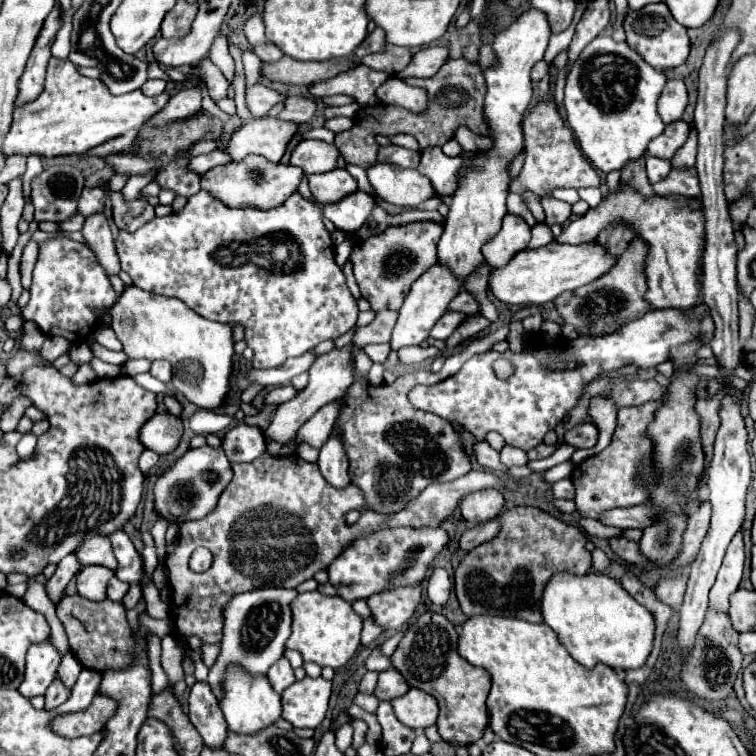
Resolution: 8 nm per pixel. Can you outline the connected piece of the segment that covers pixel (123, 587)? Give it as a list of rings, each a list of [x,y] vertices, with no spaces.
[[[112,577],[108,581],[108,587],[106,587],[106,597],[112,599],[112,601],[122,601],[122,597],[126,595],[126,591],[128,591],[128,585],[124,581]]]

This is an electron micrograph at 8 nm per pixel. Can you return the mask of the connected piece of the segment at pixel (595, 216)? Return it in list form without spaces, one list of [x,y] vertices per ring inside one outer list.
[[[618,183],[616,189],[608,191],[608,195],[600,201],[596,209],[590,209],[586,215],[572,221],[564,227],[558,243],[584,243],[594,241],[600,231],[614,229],[622,225],[642,237],[648,247],[648,255],[644,259],[646,273],[646,295],[652,309],[680,309],[690,311],[696,305],[702,305],[702,285],[700,285],[700,259],[706,245],[704,235],[704,205],[702,197],[684,197],[684,195],[654,195],[646,197],[638,193],[628,183]]]

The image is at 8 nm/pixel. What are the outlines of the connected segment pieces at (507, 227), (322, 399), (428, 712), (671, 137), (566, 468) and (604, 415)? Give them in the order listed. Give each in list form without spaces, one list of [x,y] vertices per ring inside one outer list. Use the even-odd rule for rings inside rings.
[[[508,213],[502,221],[500,231],[484,243],[482,253],[488,265],[498,267],[504,265],[504,261],[508,261],[510,255],[526,249],[528,241],[530,241],[530,227],[526,225],[526,221],[522,217]]]
[[[346,345],[344,349],[338,349],[338,351],[330,351],[328,355],[322,355],[318,357],[312,367],[310,367],[310,383],[304,391],[300,391],[292,401],[286,401],[282,405],[278,405],[278,411],[270,423],[270,427],[264,431],[264,437],[268,443],[280,443],[280,445],[286,445],[294,433],[304,425],[306,419],[310,419],[322,405],[326,403],[332,403],[336,399],[340,399],[348,385],[352,383],[354,375],[352,375],[352,365],[354,365],[354,353],[352,353],[352,345]]]
[[[410,689],[408,693],[404,693],[402,697],[390,701],[394,707],[396,717],[408,725],[408,723],[420,723],[420,727],[412,727],[412,729],[426,729],[430,725],[436,723],[438,719],[438,703],[432,695],[418,691],[418,689]]]
[[[674,121],[670,125],[666,125],[664,133],[656,139],[650,141],[648,145],[648,153],[660,159],[672,159],[674,153],[686,143],[690,133],[690,127],[686,121]]]
[[[566,461],[566,463],[560,463],[556,467],[552,467],[550,471],[544,473],[544,479],[550,481],[550,483],[556,483],[558,479],[568,479],[572,475],[572,469],[574,469],[574,463],[572,461]]]
[[[596,397],[590,403],[588,413],[596,421],[596,427],[598,427],[600,435],[598,435],[598,443],[592,449],[580,449],[572,455],[572,461],[576,461],[576,463],[588,459],[590,455],[600,453],[610,443],[610,437],[612,437],[612,431],[614,431],[614,425],[616,425],[616,403],[608,397]]]

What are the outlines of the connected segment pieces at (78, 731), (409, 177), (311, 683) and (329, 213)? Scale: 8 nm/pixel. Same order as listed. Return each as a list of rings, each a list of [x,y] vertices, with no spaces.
[[[96,695],[90,709],[82,713],[62,715],[54,719],[54,729],[62,733],[64,737],[78,737],[78,735],[92,735],[102,729],[102,725],[108,721],[108,717],[114,715],[116,701],[110,697]]]
[[[374,163],[366,169],[374,193],[392,205],[414,207],[434,195],[430,181],[416,169],[402,169],[392,163]]]
[[[304,677],[282,691],[282,717],[294,727],[316,729],[326,715],[332,683],[324,677]]]
[[[356,191],[344,197],[338,203],[330,203],[324,207],[324,217],[330,219],[336,229],[344,233],[356,233],[376,207],[376,199],[370,193]]]

